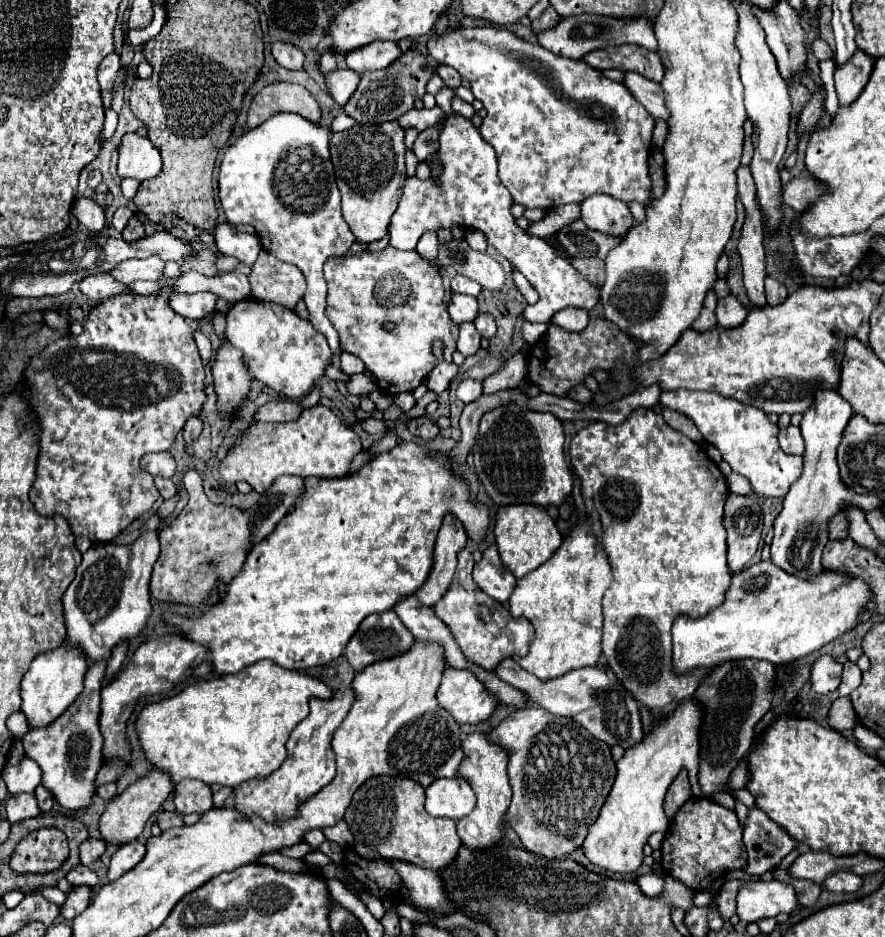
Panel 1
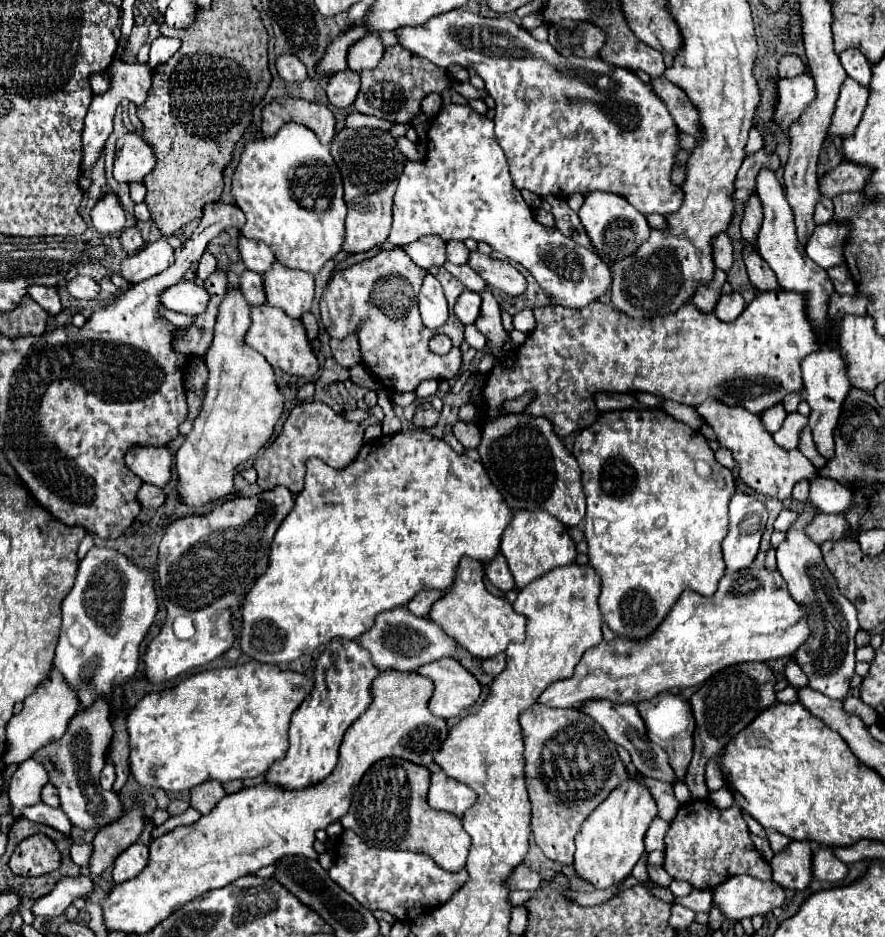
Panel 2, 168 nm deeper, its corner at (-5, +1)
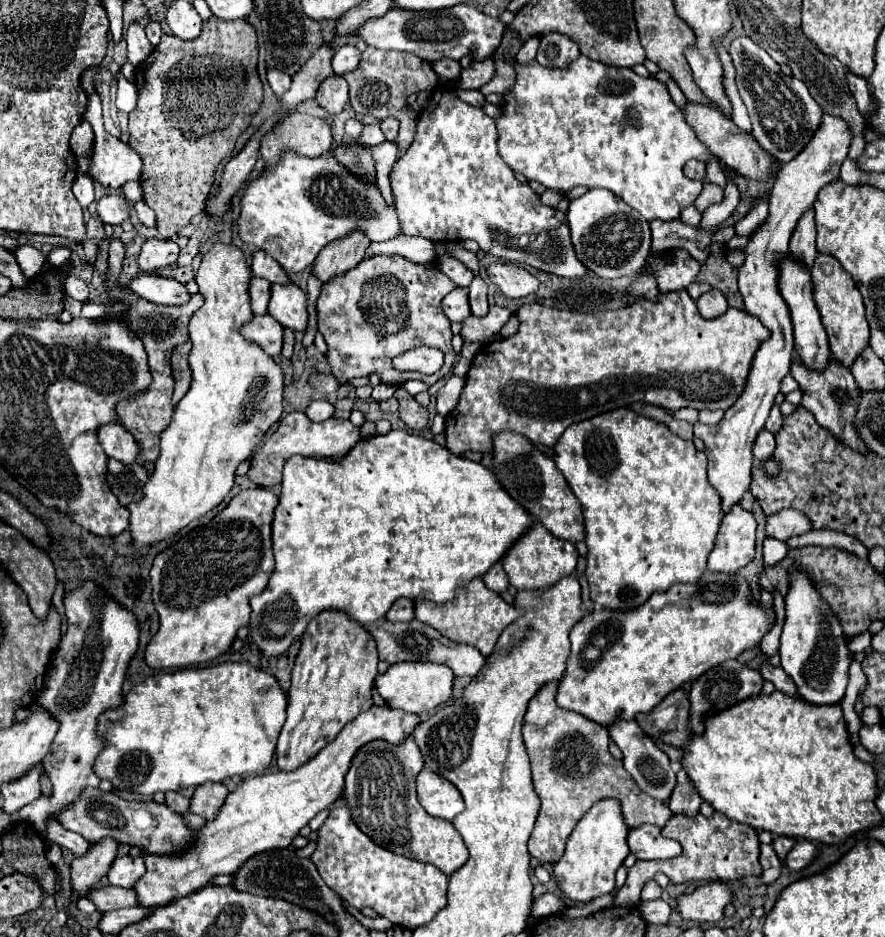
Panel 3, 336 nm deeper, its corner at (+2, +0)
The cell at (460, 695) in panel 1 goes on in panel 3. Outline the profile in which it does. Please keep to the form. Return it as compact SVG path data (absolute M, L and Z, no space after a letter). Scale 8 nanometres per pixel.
M399 661L395 665L389 665L385 673L379 673L375 677L375 689L389 707L403 709L415 715L425 715L427 711L445 703L451 697L451 687L453 687L453 673L449 667L439 667L435 663L423 661Z

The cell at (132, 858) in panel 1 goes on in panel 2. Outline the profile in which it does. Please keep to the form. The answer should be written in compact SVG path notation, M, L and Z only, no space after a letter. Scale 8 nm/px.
M138 842L132 844L114 862L114 870L112 870L114 882L120 884L138 876L138 872L142 872L142 868L146 866L146 862L148 862L148 846Z

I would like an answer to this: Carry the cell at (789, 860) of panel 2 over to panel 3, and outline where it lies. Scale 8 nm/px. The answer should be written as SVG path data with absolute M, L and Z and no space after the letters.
M779 835L779 837L775 837L773 839L773 849L775 849L775 853L779 855L779 859L783 861L785 859L785 853L795 845L795 839L791 839L791 837L783 837L783 835Z

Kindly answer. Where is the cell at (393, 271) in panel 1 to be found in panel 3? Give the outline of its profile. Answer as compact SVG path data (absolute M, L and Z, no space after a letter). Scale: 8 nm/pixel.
M375 255L363 259L355 269L347 271L341 277L331 279L323 285L321 295L317 299L317 327L327 343L327 363L331 367L333 377L339 385L347 385L353 377L363 377L369 373L379 373L381 381L387 385L399 385L407 379L415 379L413 373L401 373L391 367L391 359L417 347L427 345L443 351L445 361L443 367L435 375L423 375L421 381L433 385L443 375L447 375L455 361L455 351L451 347L451 323L441 311L441 299L455 287L447 275L437 267L437 263L413 263L401 255Z

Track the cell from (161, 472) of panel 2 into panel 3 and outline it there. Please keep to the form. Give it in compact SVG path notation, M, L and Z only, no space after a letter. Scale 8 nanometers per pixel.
M107 423L97 429L97 439L107 453L107 457L119 459L123 463L133 463L139 453L133 435L121 423Z

